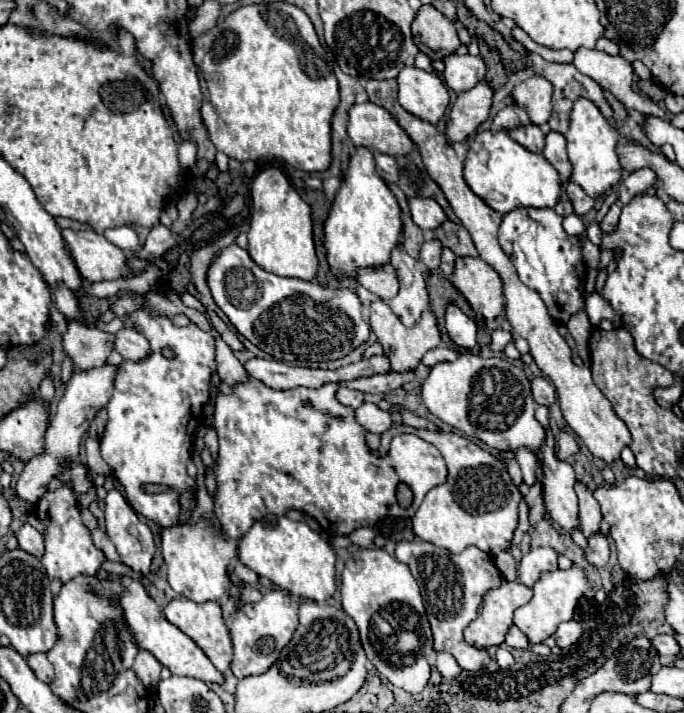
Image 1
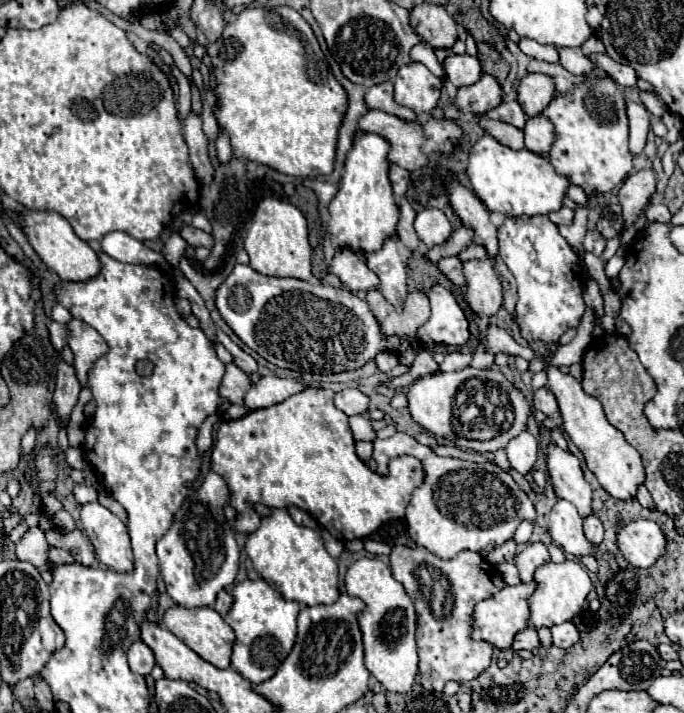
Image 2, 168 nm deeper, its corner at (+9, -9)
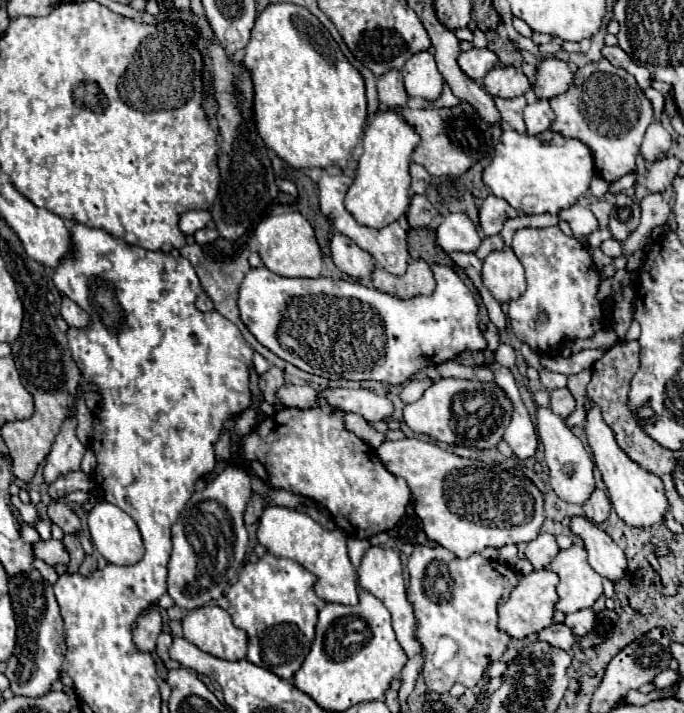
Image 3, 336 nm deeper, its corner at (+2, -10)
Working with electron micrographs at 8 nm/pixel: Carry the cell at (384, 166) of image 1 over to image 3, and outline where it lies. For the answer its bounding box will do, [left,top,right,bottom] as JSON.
[410,163,432,193]

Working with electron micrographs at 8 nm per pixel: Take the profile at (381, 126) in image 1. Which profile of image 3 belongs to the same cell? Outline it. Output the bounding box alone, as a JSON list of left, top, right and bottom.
[400,103,492,175]

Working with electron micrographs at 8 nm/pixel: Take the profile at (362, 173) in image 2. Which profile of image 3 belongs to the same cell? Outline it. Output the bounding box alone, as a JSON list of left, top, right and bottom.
[346,111,418,229]

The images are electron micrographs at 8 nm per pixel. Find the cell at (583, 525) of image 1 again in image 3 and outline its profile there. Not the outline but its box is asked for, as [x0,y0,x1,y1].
[536,409,596,505]

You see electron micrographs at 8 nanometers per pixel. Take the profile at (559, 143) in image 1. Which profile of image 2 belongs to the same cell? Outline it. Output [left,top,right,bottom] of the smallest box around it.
[523,114,555,156]

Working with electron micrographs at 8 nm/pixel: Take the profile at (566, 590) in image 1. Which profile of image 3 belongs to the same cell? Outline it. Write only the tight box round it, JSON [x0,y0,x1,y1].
[548,545,602,613]

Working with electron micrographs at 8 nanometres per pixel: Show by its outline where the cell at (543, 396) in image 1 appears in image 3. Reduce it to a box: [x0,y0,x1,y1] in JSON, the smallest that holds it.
[550,389,574,417]

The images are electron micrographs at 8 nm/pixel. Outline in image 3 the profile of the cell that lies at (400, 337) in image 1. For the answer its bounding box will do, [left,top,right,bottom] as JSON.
[372,261,436,299]

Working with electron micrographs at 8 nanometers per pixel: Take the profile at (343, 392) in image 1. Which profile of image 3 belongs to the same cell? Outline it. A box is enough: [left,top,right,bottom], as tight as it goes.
[318,389,394,423]

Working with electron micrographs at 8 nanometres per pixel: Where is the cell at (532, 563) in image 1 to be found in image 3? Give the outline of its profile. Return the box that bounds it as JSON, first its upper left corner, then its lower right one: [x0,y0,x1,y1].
[526,533,558,569]

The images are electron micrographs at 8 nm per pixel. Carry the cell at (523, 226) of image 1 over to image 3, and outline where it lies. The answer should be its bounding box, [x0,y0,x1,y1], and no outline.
[508,227,606,355]

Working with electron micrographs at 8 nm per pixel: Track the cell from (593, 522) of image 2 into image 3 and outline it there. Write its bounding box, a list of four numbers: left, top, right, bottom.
[584,489,610,523]

